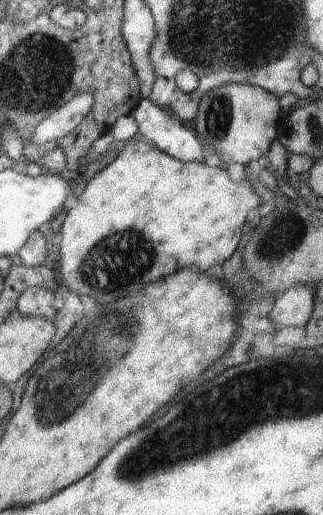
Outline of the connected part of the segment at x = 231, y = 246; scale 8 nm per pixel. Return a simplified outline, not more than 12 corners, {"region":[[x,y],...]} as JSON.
{"region":[[128,141],[55,272],[99,304],[225,262],[260,197]]}

